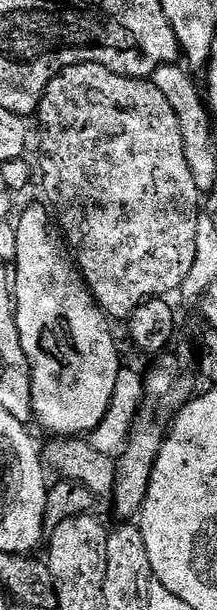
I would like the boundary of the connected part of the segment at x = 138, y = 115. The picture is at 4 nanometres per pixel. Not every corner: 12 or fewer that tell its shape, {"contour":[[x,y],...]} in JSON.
{"contour":[[94,62],[35,118],[94,302],[180,291],[199,191],[171,104]]}

